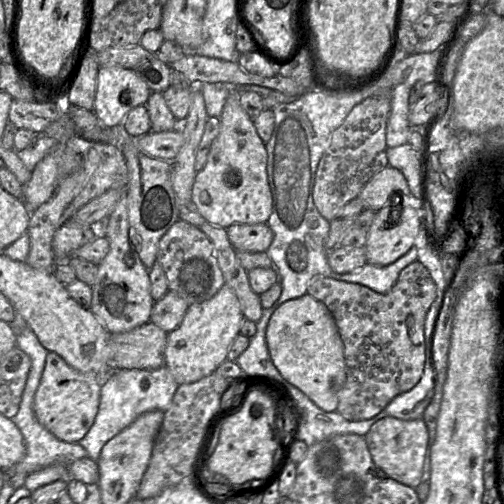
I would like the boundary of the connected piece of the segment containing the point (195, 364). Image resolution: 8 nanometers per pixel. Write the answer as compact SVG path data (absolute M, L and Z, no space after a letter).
M226 284L211 299L190 305L181 324L168 333L164 350L165 366L176 382L179 385L194 383L215 372L227 360L229 348L234 339L240 334L244 319L237 296Z

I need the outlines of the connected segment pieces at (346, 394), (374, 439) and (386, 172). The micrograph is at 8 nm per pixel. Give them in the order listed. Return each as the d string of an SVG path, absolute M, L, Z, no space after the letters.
M416 260L403 268L396 283L385 294L379 294L357 283L315 276L307 293L322 302L330 311L344 345L346 382L338 392L337 412L350 421L367 420L379 414L397 395L412 389L420 380L426 360L424 322L437 296L435 283L428 269Z
M382 418L372 425L365 440L373 462L387 476L414 489L419 485L429 441L428 428L423 419Z
M386 166L370 178L358 197L363 203L363 210L378 211L386 204L391 204L393 193L411 197L404 175L399 170Z

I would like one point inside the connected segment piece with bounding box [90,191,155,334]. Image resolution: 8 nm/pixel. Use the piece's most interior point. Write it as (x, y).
(121, 299)

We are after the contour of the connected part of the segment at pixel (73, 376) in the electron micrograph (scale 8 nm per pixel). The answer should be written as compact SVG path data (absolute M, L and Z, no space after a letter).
M48 351L41 380L34 396L33 410L39 423L64 442L78 443L97 415L101 381L94 373L79 372L57 353Z

